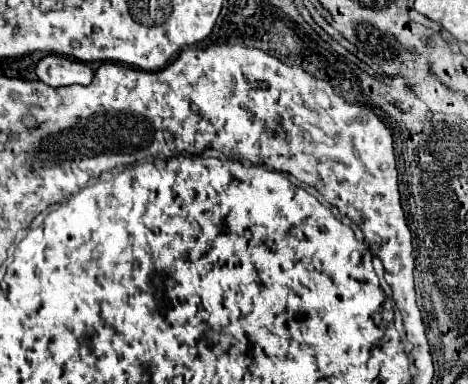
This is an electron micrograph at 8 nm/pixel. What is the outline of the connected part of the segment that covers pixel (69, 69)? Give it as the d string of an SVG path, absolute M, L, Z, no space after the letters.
M50 54L42 58L36 66L38 78L48 86L70 86L70 84L90 84L94 72L84 62Z

